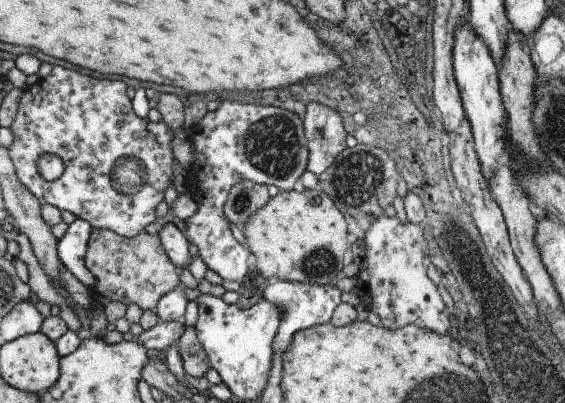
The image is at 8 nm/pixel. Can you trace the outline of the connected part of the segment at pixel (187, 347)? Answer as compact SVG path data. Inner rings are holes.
M184 327L176 344L185 375L193 378L205 376L210 367L207 357L205 357L205 351L201 349L201 345L195 337L194 327Z

